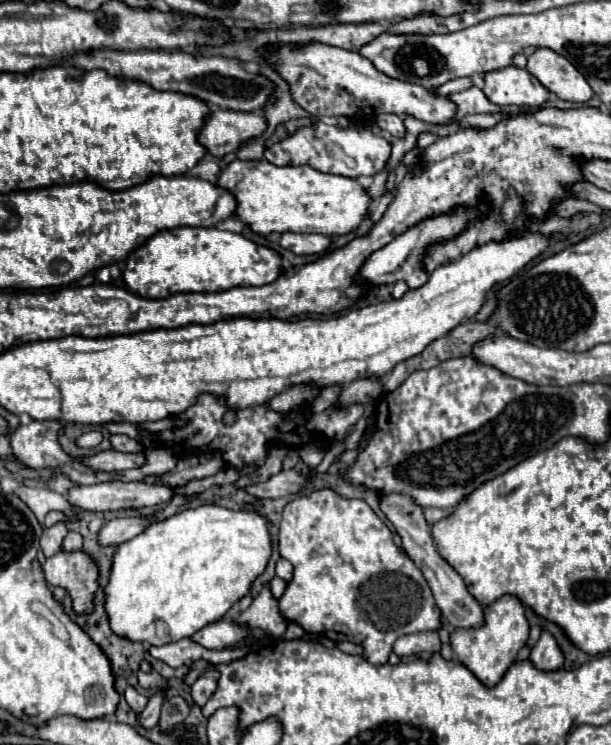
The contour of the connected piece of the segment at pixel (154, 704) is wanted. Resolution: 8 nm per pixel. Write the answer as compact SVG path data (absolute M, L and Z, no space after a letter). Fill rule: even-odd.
M154 695L148 699L148 705L144 707L142 715L140 715L140 725L144 729L154 729L160 717L160 707L162 707L162 695Z

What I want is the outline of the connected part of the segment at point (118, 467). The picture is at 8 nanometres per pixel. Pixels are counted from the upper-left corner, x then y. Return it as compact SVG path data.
M102 451L94 457L84 459L84 465L96 471L124 471L142 467L144 463L146 463L144 453L118 453L118 451Z

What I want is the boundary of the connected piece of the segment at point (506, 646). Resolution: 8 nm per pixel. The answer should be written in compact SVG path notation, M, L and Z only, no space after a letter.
M510 595L486 607L484 617L486 617L486 623L480 629L456 629L450 637L450 645L452 645L454 657L462 665L466 665L480 679L484 687L492 689L504 677L508 667L514 663L518 651L524 647L530 627L524 617L524 605Z

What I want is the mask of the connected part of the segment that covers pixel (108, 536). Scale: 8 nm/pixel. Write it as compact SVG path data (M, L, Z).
M124 517L124 519L106 521L102 525L102 529L98 531L98 543L116 547L116 545L136 537L138 533L142 533L142 529L146 529L146 525L148 525L148 521L138 519L138 517Z

